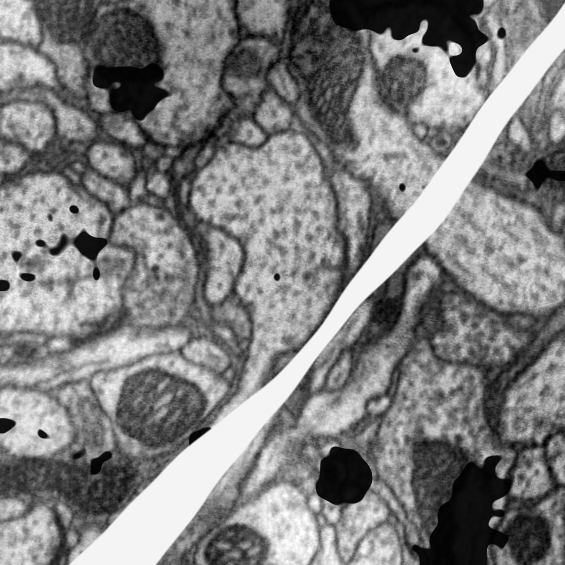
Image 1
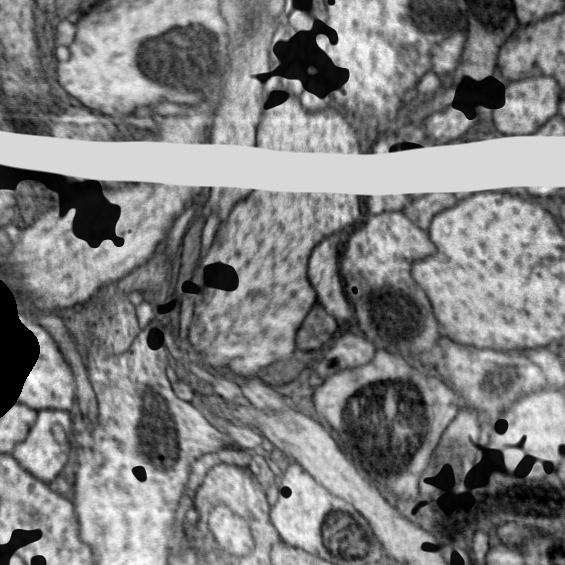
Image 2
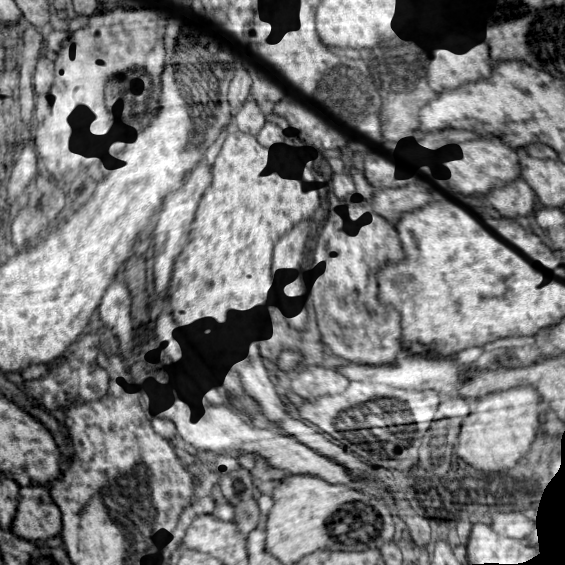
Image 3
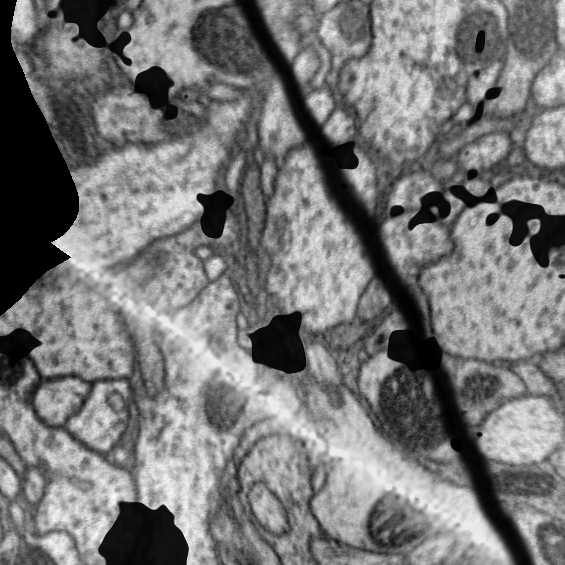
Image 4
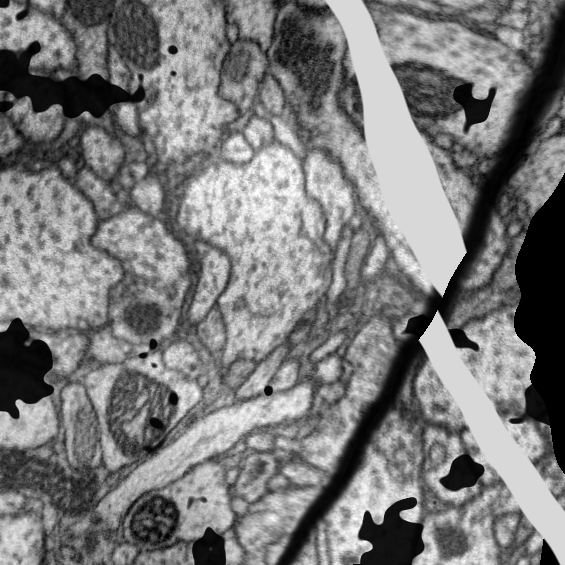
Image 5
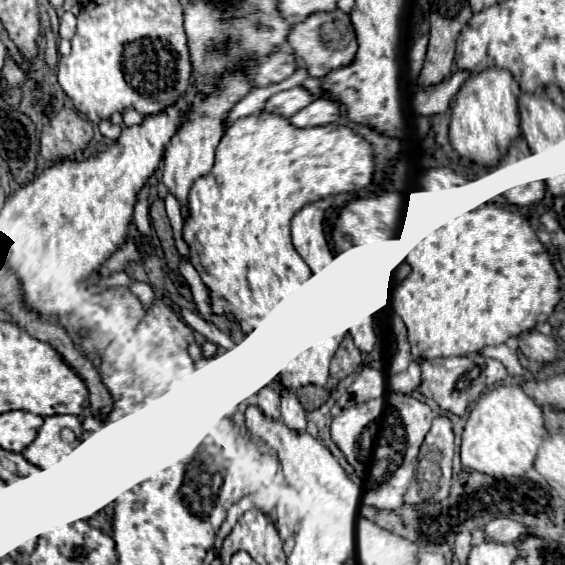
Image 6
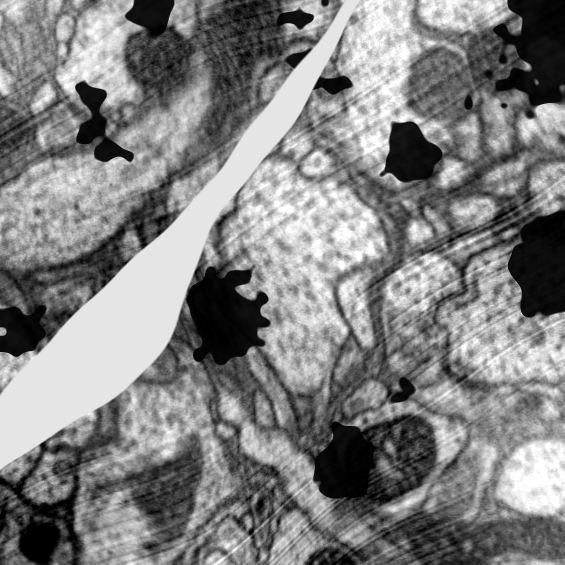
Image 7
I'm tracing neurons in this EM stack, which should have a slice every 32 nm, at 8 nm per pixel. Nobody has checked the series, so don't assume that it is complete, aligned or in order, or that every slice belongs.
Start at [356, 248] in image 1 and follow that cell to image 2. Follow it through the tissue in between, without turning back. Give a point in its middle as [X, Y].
[235, 130]

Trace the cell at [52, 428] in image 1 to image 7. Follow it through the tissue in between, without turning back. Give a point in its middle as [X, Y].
[544, 476]

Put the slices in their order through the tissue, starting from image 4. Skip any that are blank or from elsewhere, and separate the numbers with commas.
4, 2, 6, 5, 7, 3, 1

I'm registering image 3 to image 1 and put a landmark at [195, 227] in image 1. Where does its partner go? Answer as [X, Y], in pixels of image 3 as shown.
[314, 224]

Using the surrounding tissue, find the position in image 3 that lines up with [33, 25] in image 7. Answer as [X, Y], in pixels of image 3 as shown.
[13, 76]

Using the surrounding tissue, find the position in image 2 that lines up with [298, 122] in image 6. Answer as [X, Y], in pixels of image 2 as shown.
[306, 101]

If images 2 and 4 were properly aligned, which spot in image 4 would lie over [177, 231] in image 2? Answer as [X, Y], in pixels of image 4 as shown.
[231, 183]

